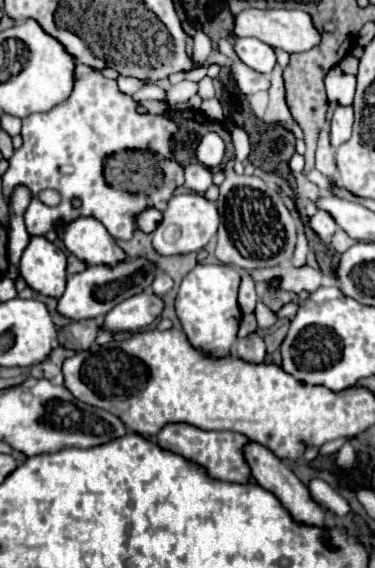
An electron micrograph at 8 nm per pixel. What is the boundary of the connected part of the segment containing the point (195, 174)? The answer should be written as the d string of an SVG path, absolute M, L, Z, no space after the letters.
M197 163L197 165L187 165L185 167L185 183L183 183L187 189L203 195L209 187L211 187L211 171Z

